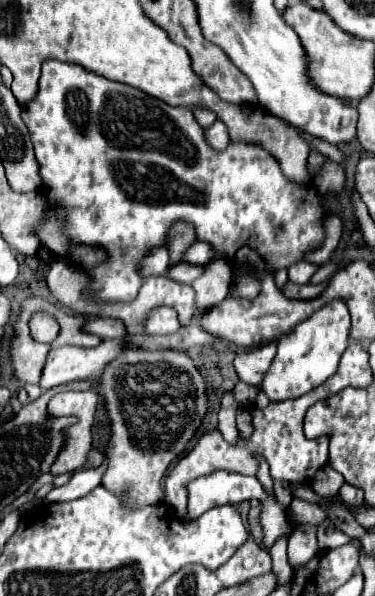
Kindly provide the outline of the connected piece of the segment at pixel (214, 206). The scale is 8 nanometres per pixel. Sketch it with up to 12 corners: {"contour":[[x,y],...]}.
{"contour":[[45,60],[23,106],[37,236],[103,246],[103,300],[175,220],[275,272],[323,242],[313,184],[215,152],[191,110]]}

